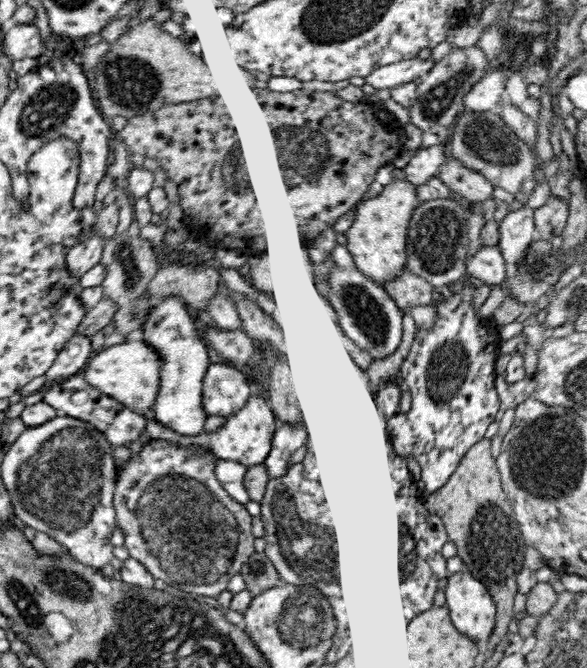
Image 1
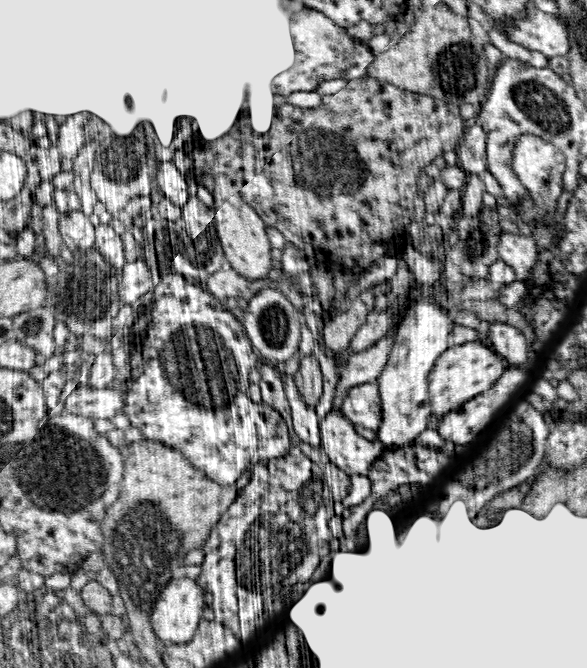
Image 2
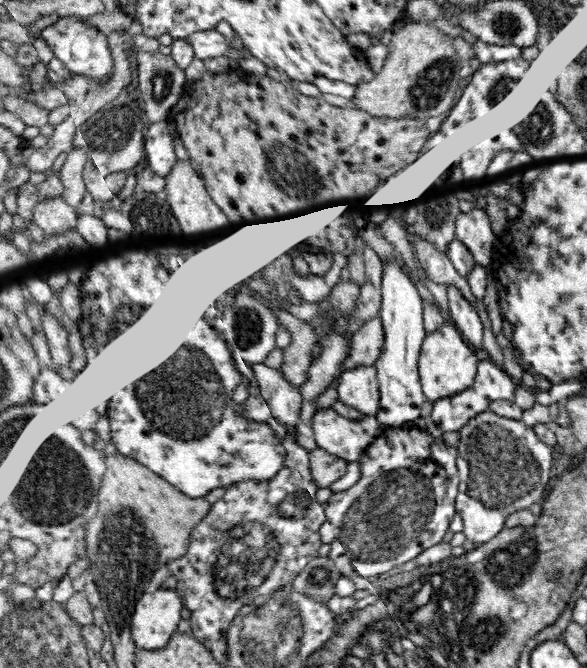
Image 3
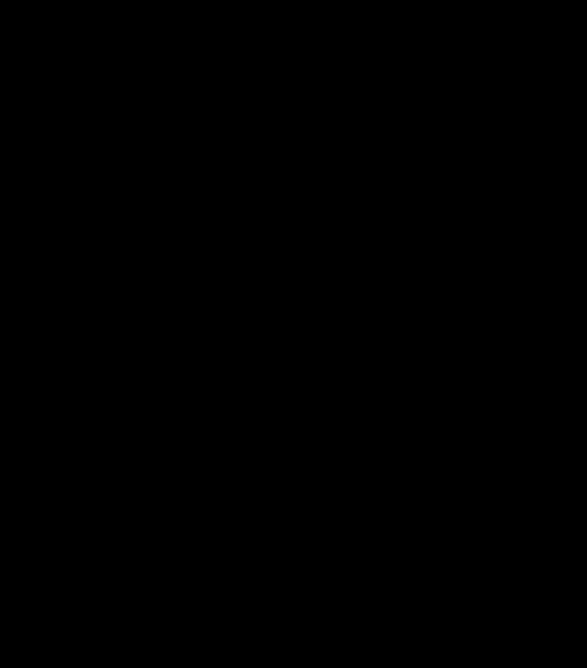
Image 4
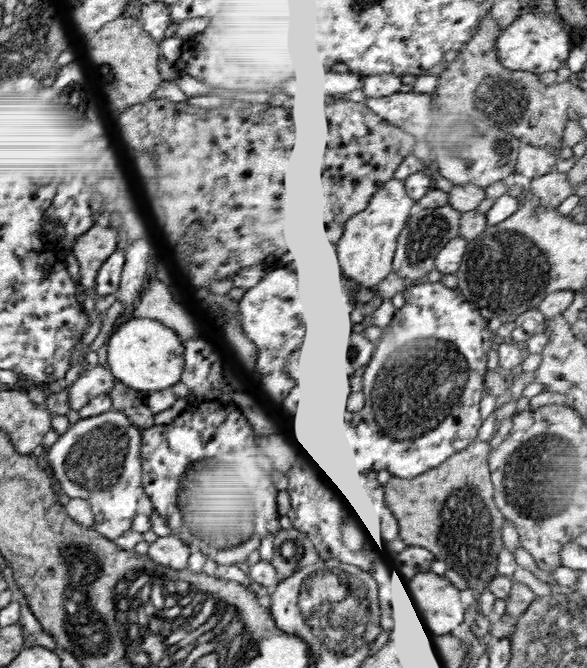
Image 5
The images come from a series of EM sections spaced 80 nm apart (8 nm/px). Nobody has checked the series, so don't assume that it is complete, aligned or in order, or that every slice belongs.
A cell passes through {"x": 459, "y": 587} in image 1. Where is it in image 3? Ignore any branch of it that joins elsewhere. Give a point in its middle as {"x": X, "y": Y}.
{"x": 158, "y": 616}

